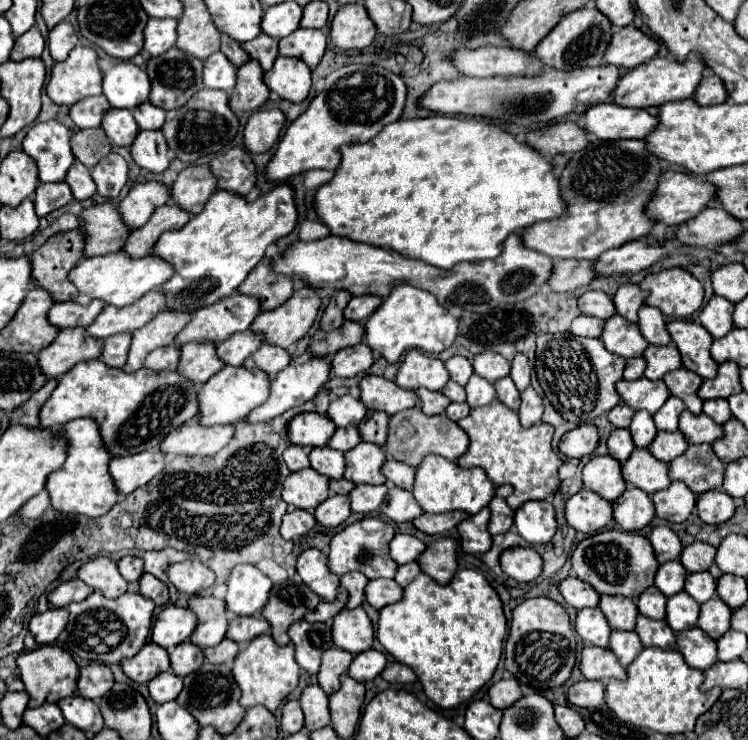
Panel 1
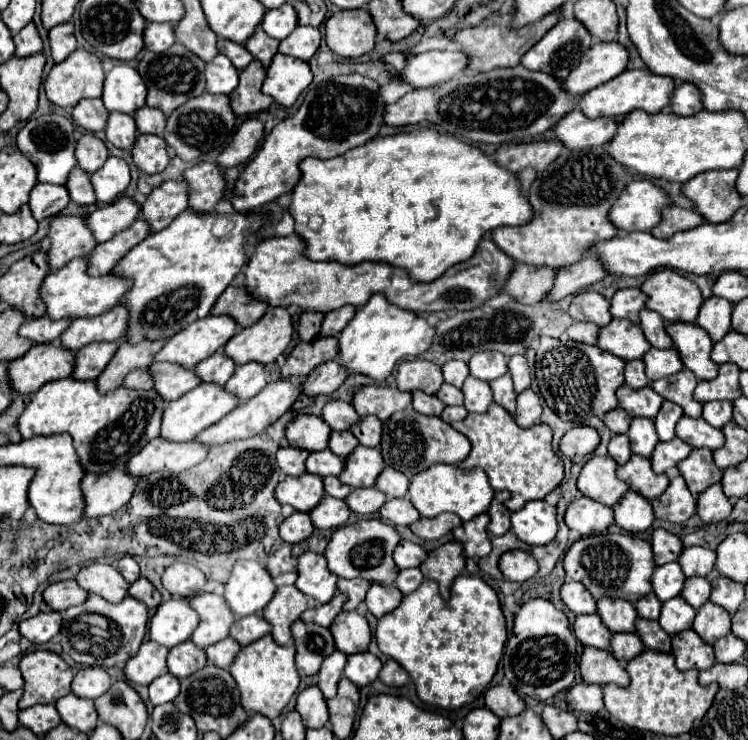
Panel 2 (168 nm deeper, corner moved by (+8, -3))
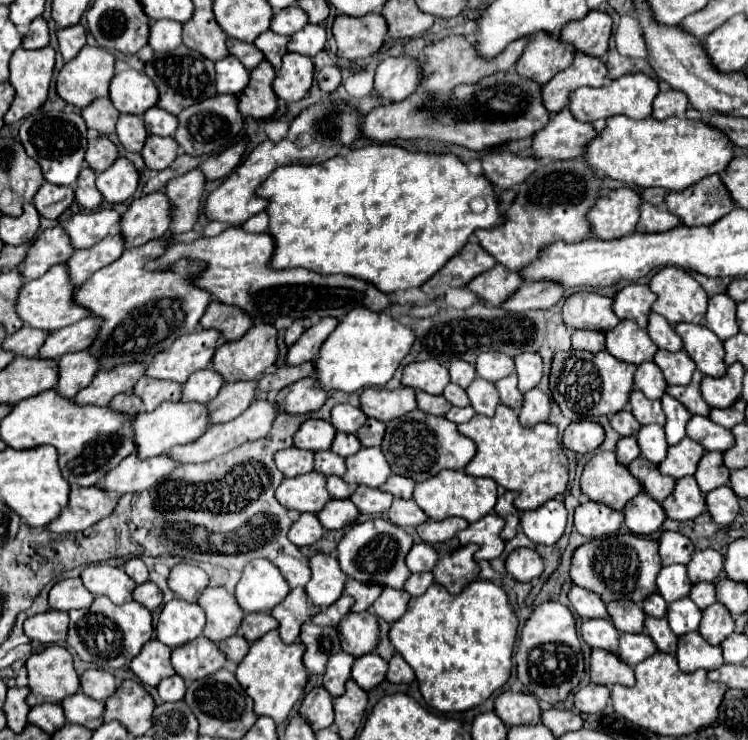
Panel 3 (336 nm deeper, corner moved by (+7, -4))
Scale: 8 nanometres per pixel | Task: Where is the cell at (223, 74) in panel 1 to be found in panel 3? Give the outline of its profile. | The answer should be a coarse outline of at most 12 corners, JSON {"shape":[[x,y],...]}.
{"shape":[[233,56],[215,64],[217,92],[241,94],[247,68]]}

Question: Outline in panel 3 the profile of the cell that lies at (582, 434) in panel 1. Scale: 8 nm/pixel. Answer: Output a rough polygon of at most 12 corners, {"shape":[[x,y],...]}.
{"shape":[[589,420],[573,422],[563,432],[565,448],[593,452],[605,438]]}

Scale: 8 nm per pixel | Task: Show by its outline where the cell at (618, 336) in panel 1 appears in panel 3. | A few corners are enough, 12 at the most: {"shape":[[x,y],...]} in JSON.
{"shape":[[637,322],[605,332],[609,354],[635,366],[659,350]]}

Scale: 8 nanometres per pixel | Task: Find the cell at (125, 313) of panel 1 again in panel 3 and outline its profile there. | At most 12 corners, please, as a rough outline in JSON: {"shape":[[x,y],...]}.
{"shape":[[87,316],[47,336],[39,358],[85,350],[101,320]]}

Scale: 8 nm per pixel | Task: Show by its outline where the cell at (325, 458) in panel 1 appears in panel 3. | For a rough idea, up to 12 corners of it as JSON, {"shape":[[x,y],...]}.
{"shape":[[331,450],[315,452],[315,470],[343,476],[345,460]]}

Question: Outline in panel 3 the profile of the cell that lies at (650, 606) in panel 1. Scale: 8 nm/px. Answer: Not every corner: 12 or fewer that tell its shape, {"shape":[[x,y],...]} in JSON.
{"shape":[[659,594],[643,602],[647,616],[665,618],[667,602]]}

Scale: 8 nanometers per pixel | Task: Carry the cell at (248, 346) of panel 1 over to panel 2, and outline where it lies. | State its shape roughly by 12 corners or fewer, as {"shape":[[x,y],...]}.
{"shape":[[214,353],[196,365],[202,381],[224,385],[236,369],[224,353]]}

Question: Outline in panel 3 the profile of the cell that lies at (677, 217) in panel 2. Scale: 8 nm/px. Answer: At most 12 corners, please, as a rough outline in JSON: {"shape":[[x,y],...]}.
{"shape":[[643,202],[635,232],[665,232],[679,218]]}

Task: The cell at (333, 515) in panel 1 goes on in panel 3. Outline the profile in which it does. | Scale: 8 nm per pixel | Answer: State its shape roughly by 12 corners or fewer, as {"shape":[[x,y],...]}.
{"shape":[[329,500],[317,514],[327,530],[353,524],[359,516],[351,500]]}

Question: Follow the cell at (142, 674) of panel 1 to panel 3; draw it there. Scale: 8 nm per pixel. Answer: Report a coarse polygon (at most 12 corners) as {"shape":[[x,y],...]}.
{"shape":[[149,640],[129,668],[147,686],[175,674],[171,648]]}

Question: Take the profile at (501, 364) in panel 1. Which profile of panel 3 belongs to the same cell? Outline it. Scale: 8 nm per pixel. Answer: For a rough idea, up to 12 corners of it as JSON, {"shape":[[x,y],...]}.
{"shape":[[501,352],[477,358],[477,376],[497,382],[515,372],[513,358]]}

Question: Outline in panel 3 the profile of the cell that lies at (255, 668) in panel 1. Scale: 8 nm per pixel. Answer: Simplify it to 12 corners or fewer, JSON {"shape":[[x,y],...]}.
{"shape":[[301,642],[251,644],[237,680],[277,724],[307,684]]}

